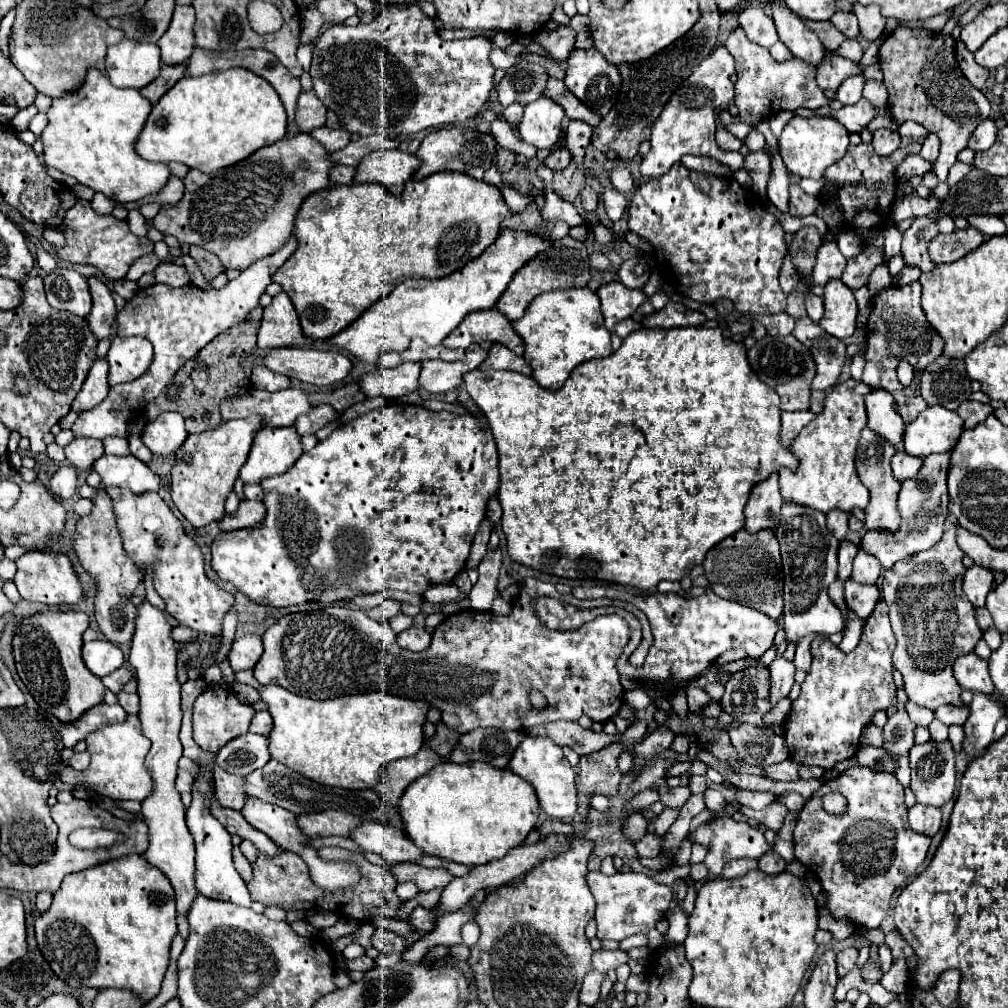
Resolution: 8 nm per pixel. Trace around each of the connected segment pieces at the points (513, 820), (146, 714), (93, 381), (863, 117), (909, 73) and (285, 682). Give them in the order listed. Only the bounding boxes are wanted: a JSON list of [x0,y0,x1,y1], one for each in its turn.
[[400,760,540,868],[130,600,198,916],[72,360,110,414],[834,98,878,132],[878,28,990,182],[254,601,628,734]]

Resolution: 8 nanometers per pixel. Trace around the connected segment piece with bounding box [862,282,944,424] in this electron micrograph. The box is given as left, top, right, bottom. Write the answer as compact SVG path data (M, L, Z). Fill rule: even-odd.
M912 282L900 288L886 288L874 296L872 312L866 324L868 340L866 340L866 368L862 382L874 390L888 390L898 406L898 414L908 424L912 422L928 404L920 394L920 374L922 370L934 362L944 348L944 340L936 336L928 320L924 318L924 310L920 306L920 282ZM900 362L908 362L914 366L916 376L908 388L904 388L896 378L896 368Z

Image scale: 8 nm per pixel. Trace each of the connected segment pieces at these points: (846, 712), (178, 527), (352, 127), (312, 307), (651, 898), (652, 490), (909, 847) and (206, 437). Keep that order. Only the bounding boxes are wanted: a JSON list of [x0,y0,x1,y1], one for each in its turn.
[[784,600,896,768],[106,490,234,638],[310,4,494,136],[272,171,510,340],[586,872,672,942],[464,328,798,590],[794,768,930,930],[170,414,264,528]]

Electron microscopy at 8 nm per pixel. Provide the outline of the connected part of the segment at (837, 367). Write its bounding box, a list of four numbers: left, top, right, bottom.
[786,280,846,390]

